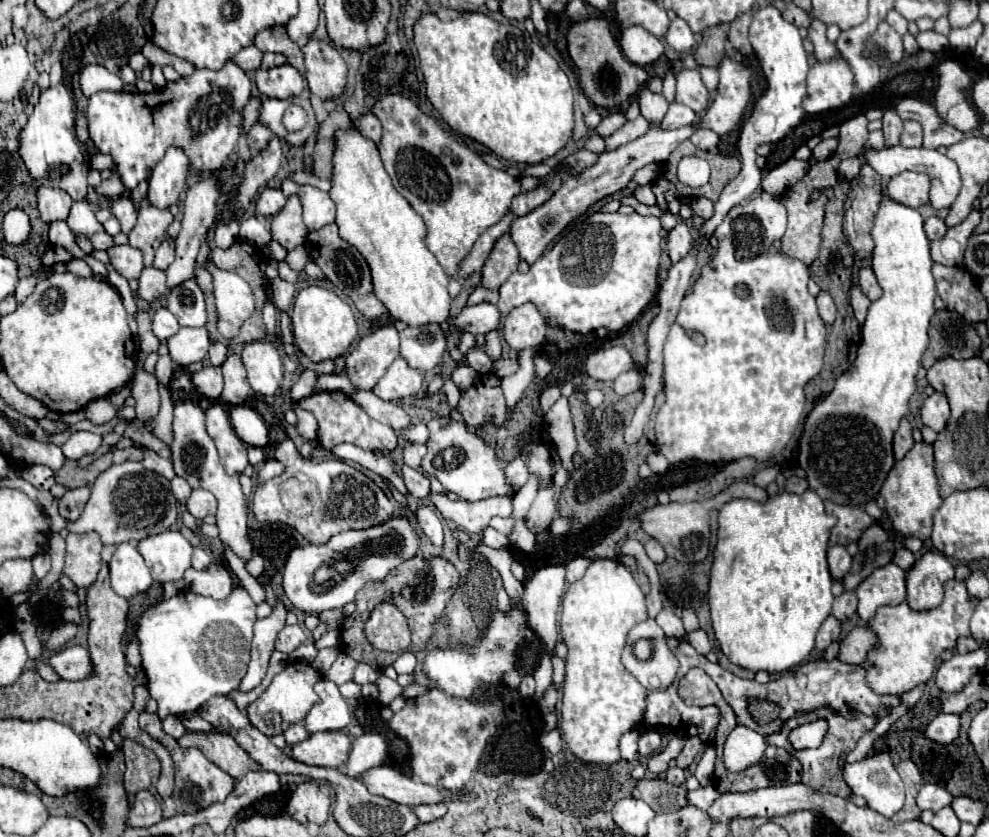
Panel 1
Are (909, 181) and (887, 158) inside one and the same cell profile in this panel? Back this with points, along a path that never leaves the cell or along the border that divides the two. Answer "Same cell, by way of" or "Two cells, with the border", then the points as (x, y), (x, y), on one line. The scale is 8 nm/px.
Two cells, with the border (884, 181), (904, 171), (925, 173), (925, 176), (929, 177), (931, 183), (929, 204)

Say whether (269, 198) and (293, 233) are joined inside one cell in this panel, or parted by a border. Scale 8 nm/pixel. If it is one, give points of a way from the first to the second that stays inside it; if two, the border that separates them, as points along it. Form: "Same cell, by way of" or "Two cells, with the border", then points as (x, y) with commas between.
Two cells, with the border (271, 219), (274, 215), (276, 215), (276, 213), (279, 213), (282, 210), (282, 207), (284, 207), (284, 205), (286, 204), (287, 196)

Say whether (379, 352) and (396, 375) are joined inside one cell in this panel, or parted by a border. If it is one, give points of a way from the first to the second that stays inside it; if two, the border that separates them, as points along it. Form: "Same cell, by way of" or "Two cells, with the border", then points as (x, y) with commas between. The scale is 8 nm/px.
Two cells, with the border (372, 390), (378, 384), (378, 381), (380, 381), (380, 379), (386, 374), (388, 367), (390, 367), (390, 365), (392, 365), (392, 363), (399, 356)

